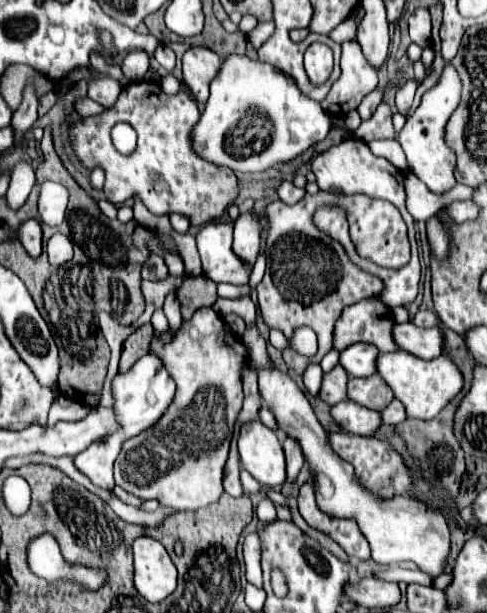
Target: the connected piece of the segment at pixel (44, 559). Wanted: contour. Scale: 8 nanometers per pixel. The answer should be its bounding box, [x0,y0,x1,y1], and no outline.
[28,535,104,587]

